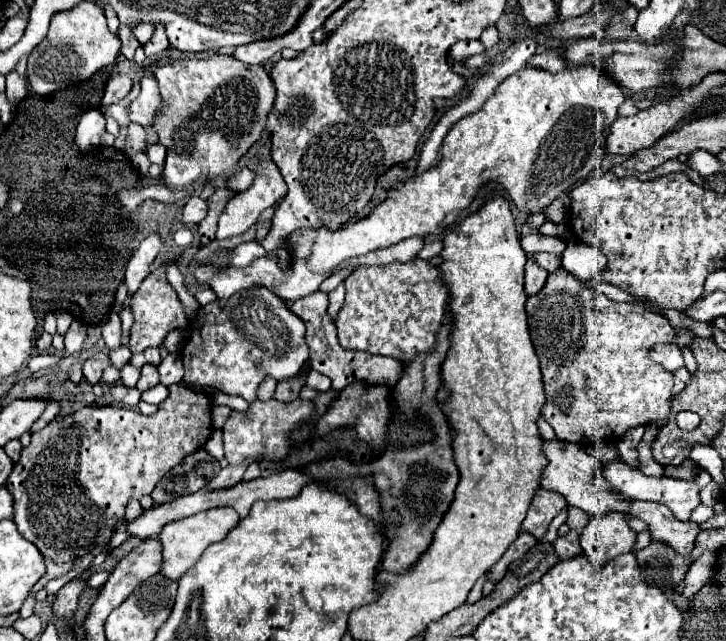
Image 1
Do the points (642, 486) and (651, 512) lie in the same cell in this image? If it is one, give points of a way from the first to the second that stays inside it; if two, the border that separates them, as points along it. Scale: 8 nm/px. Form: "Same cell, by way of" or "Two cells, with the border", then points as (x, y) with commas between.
Two cells, with the border (633, 500), (663, 503), (671, 509), (671, 512), (674, 513), (674, 515), (680, 521), (688, 522), (689, 520)

